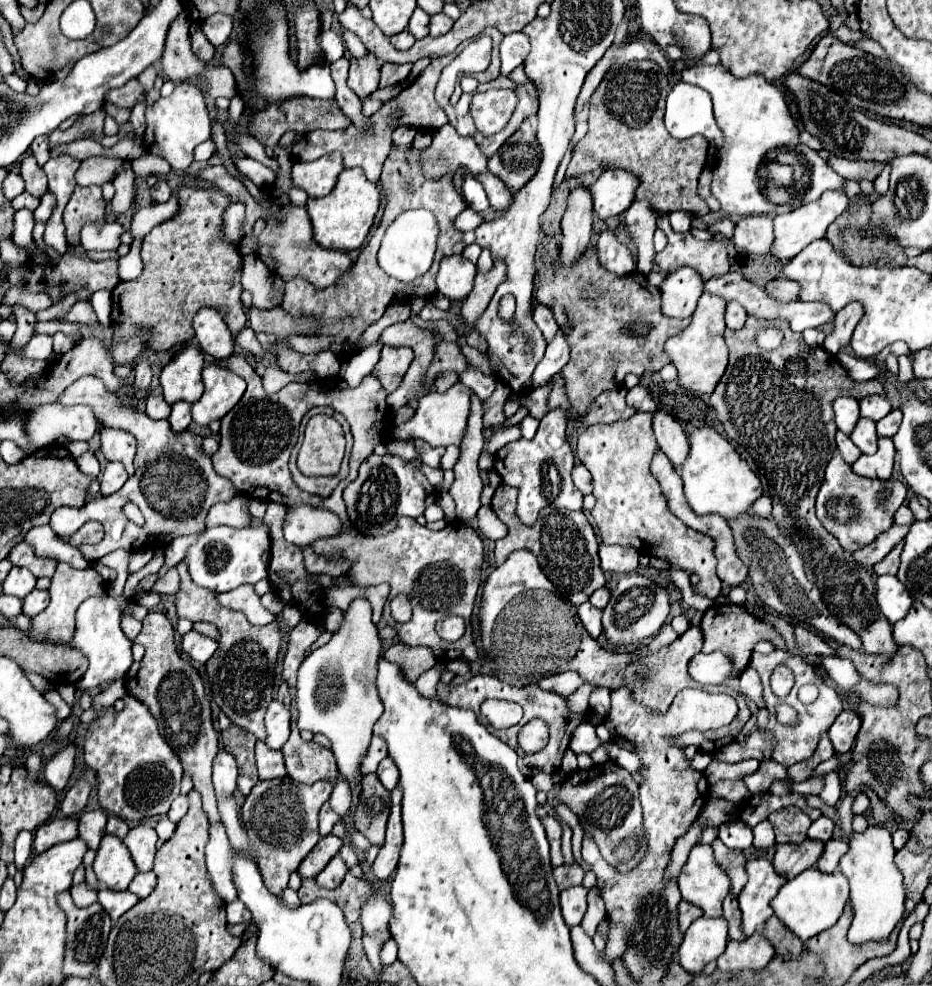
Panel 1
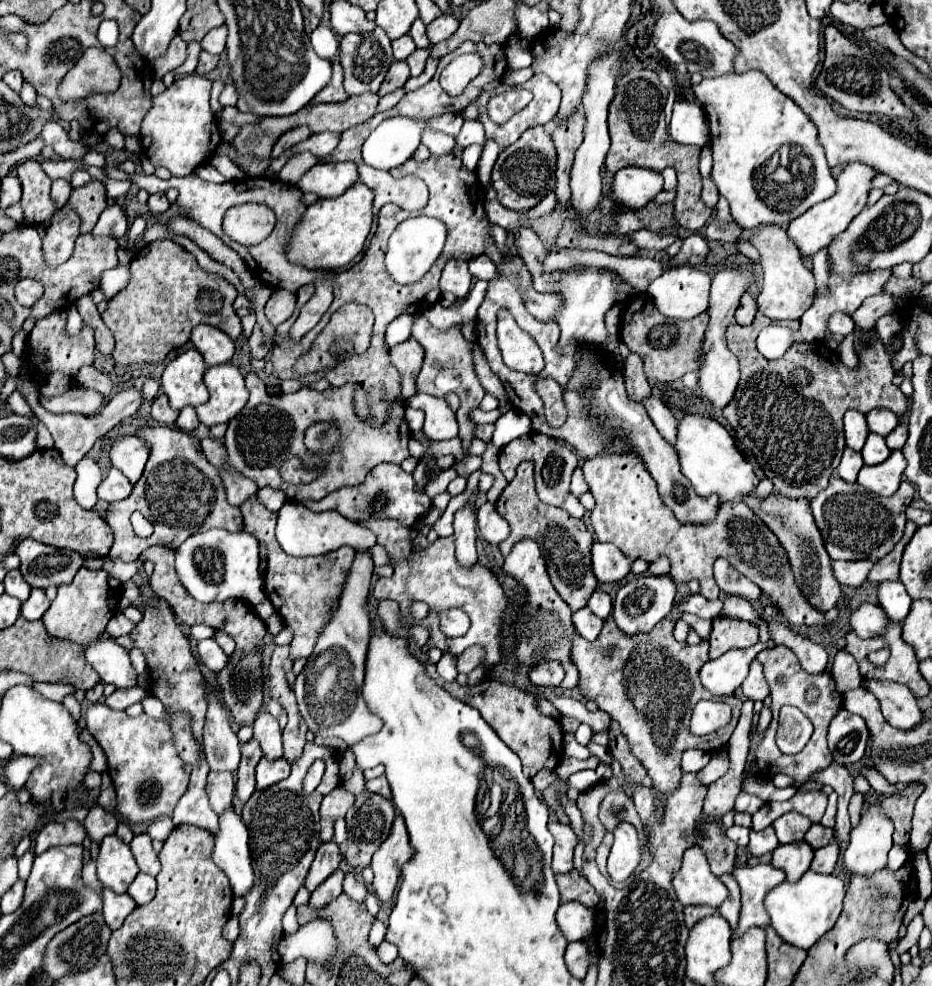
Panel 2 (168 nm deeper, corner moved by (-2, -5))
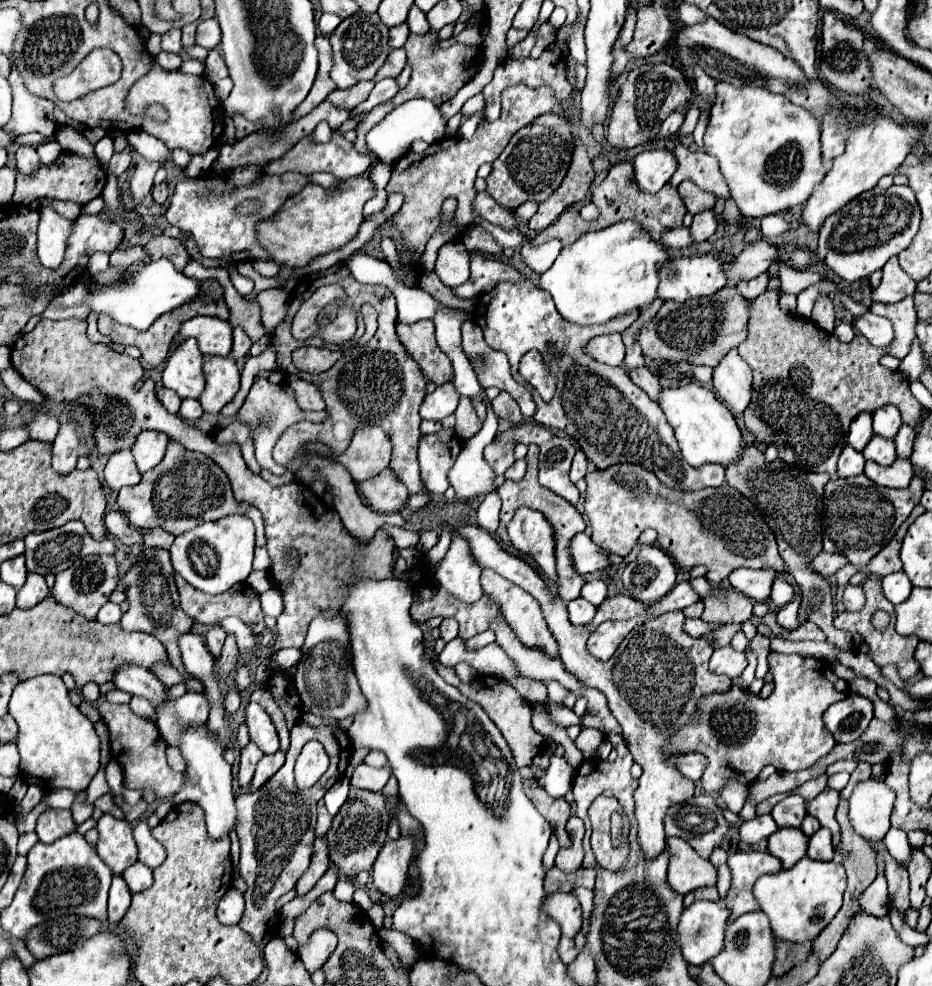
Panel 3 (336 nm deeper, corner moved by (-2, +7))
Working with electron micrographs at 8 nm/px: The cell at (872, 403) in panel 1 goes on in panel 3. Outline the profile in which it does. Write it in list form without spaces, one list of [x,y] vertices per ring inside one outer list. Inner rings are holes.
[[[883,406],[879,410],[875,410],[873,414],[873,430],[877,436],[893,440],[895,432],[899,432],[901,428],[901,414],[895,406]]]

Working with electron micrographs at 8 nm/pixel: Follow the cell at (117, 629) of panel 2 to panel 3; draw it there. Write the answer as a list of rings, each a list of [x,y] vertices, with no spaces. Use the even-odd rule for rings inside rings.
[[[107,602],[107,604],[103,604],[103,608],[99,610],[97,620],[103,622],[103,624],[113,624],[113,622],[119,622],[121,616],[123,616],[121,608],[119,608],[117,604],[113,604],[113,602]]]

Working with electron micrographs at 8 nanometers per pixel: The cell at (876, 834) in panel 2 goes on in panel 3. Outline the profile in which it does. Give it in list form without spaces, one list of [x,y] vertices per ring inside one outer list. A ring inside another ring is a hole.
[[[869,778],[865,782],[859,782],[853,788],[853,794],[849,798],[849,820],[855,828],[855,832],[859,836],[863,836],[865,840],[883,840],[883,836],[891,828],[889,816],[893,810],[893,802],[895,802],[895,792],[883,780]]]

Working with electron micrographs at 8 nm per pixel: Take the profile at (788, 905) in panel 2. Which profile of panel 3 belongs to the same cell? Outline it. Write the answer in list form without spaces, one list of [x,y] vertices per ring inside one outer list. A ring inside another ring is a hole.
[[[805,856],[789,870],[759,876],[753,886],[753,894],[761,910],[769,916],[775,938],[805,944],[815,940],[821,930],[835,918],[843,904],[845,886],[847,878],[841,862],[821,862]]]

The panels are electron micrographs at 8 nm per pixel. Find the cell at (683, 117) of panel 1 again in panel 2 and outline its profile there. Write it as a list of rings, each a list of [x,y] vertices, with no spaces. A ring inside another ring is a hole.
[[[677,100],[673,104],[669,134],[677,144],[695,144],[701,148],[707,146],[711,134],[707,132],[707,116],[703,106],[693,100]]]

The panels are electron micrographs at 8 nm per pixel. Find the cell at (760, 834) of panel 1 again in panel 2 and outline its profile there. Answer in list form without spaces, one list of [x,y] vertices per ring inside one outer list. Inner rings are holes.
[[[767,826],[761,832],[751,830],[751,840],[749,840],[749,846],[747,848],[749,848],[749,852],[753,856],[763,856],[767,852],[773,852],[777,846],[779,846],[779,842],[777,842],[777,836],[775,836],[773,826]]]

